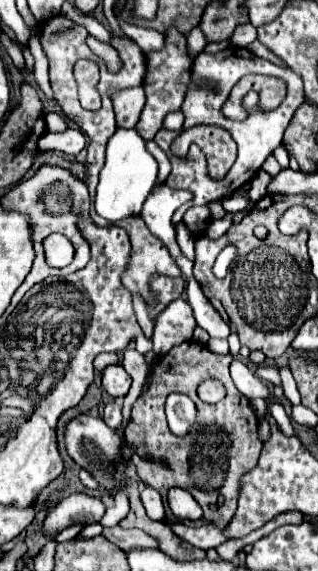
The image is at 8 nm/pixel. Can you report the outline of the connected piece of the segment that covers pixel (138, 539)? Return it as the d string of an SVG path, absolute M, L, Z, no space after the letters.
M121 526L103 528L103 536L119 546L123 552L131 548L157 548L157 542L141 530L123 530Z

